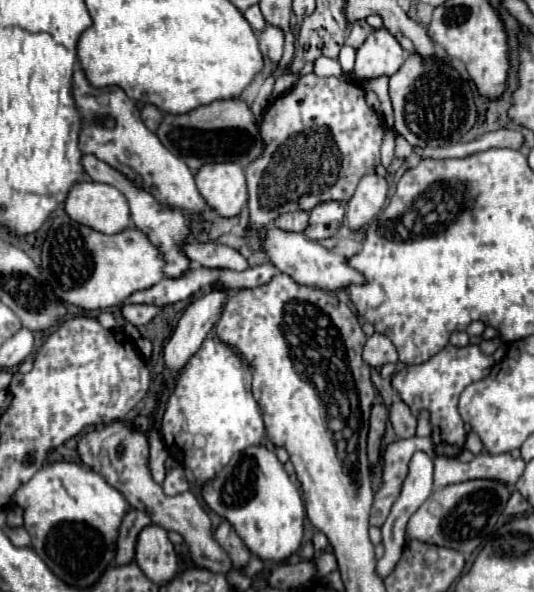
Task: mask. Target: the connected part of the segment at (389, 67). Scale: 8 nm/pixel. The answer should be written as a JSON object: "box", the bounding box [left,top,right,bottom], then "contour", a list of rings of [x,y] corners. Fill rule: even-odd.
{"box":[355,28,405,80],"contour":[[[379,28],[369,34],[363,46],[357,50],[355,76],[361,80],[393,76],[403,62],[405,50],[399,46],[393,34],[389,34],[385,28]]]}

